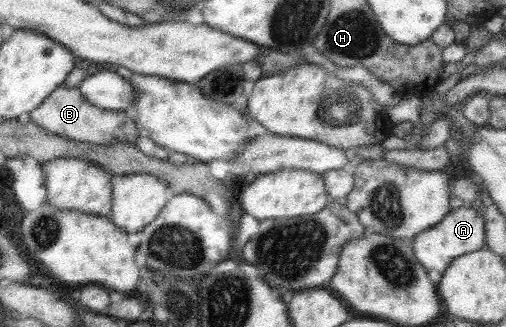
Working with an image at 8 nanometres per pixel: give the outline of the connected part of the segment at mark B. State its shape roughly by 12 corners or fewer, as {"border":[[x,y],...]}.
{"border":[[56,88],[29,113],[40,129],[80,143],[136,145],[124,110]]}

